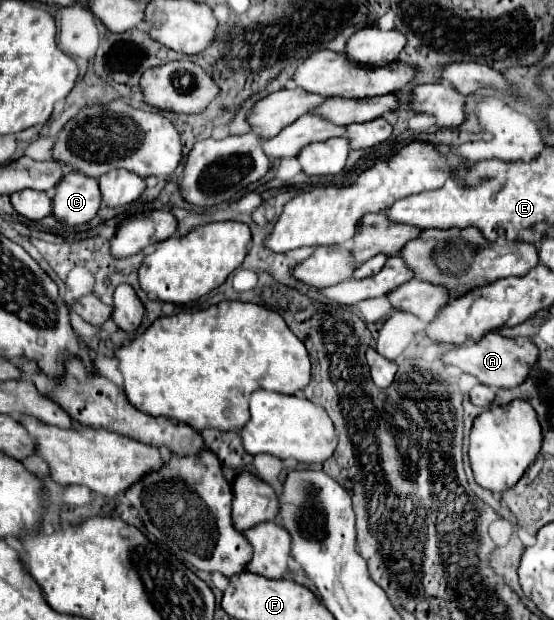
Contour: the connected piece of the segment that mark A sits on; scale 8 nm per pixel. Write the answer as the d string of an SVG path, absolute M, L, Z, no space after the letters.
M488 333L480 341L464 343L444 355L446 365L460 367L462 371L476 375L480 383L492 387L492 389L504 389L504 387L518 387L526 381L526 375L530 373L530 367L538 361L538 347L530 339L518 345L510 337L502 337L500 333Z

